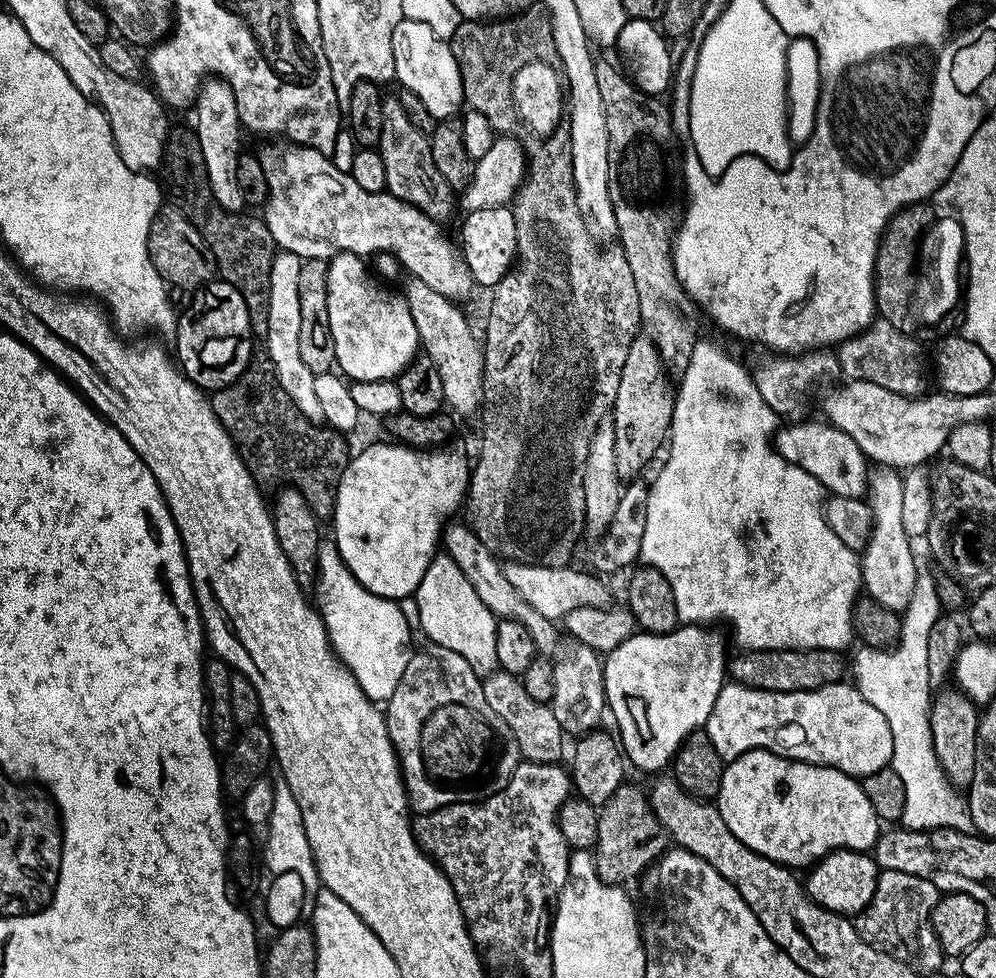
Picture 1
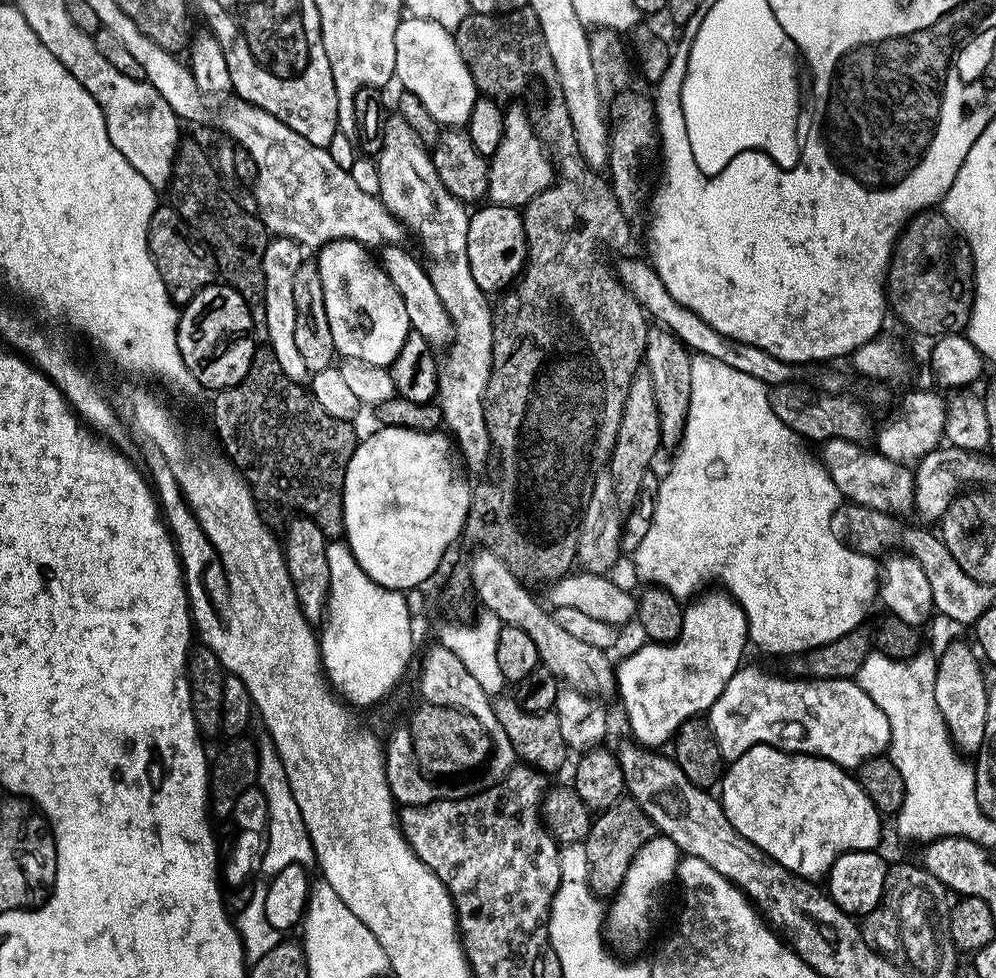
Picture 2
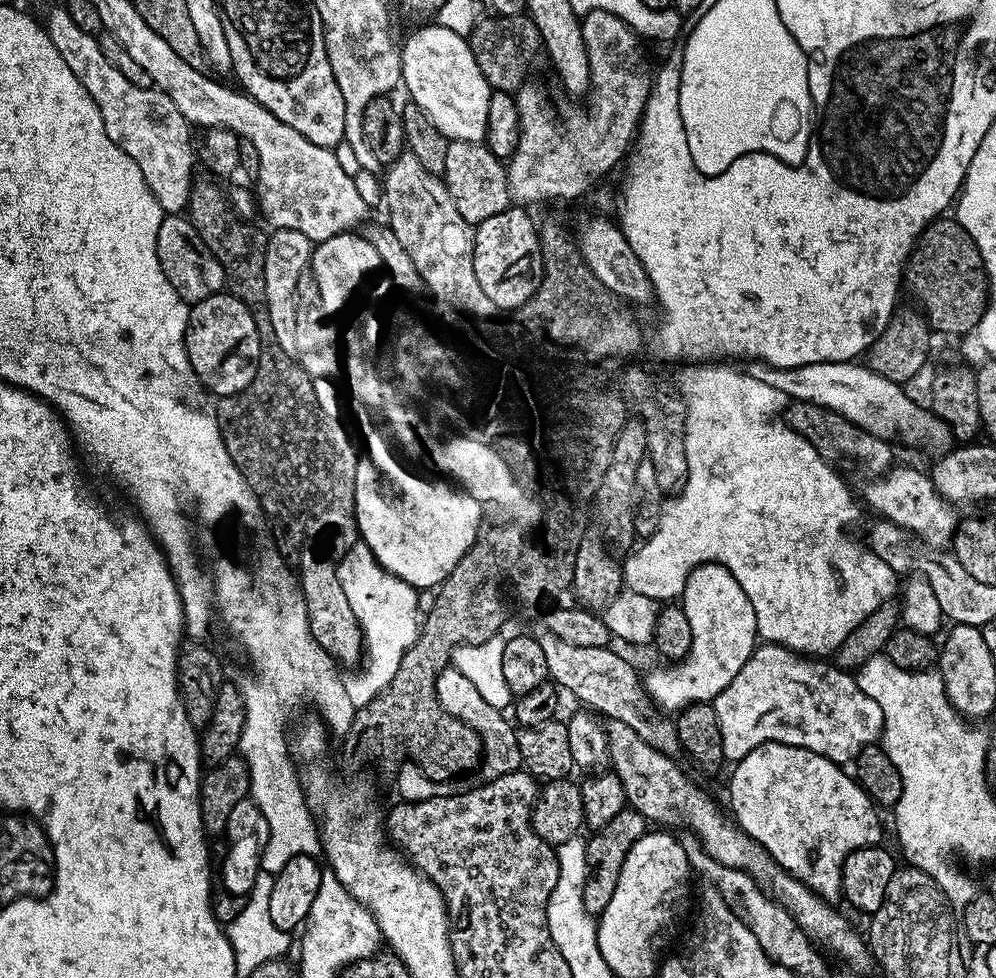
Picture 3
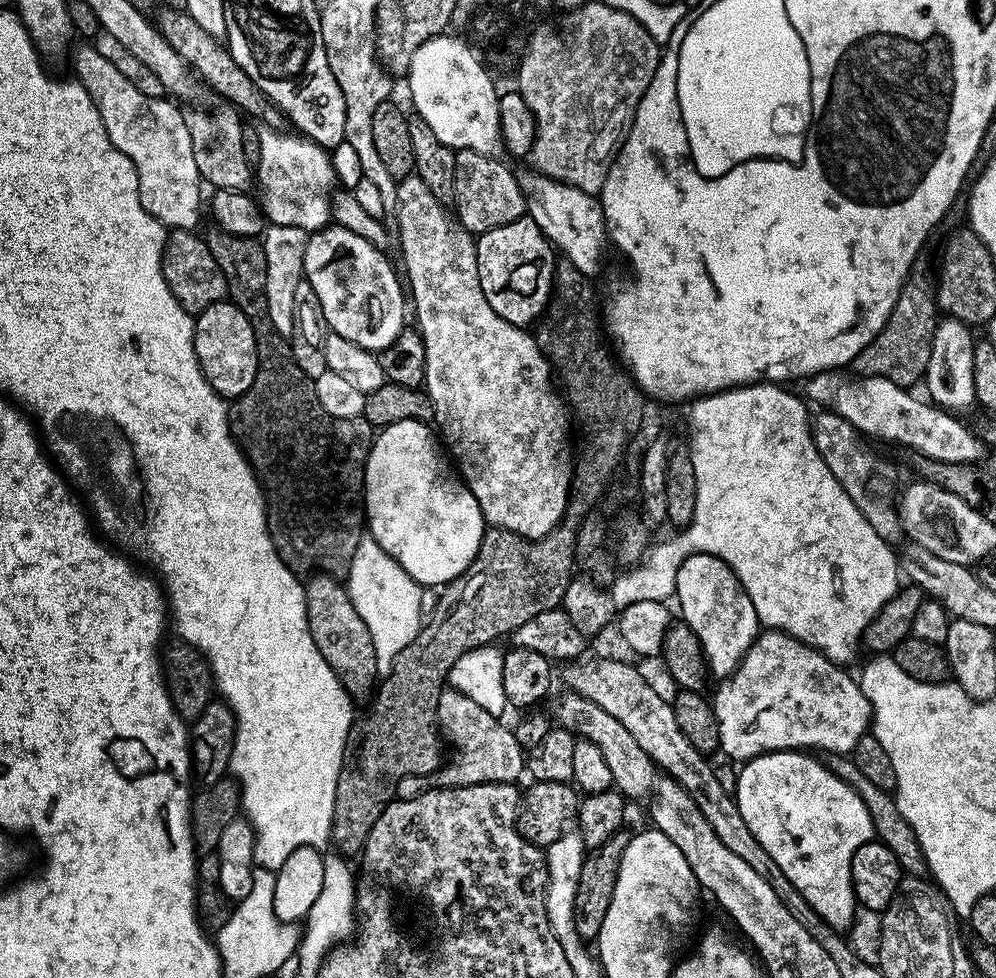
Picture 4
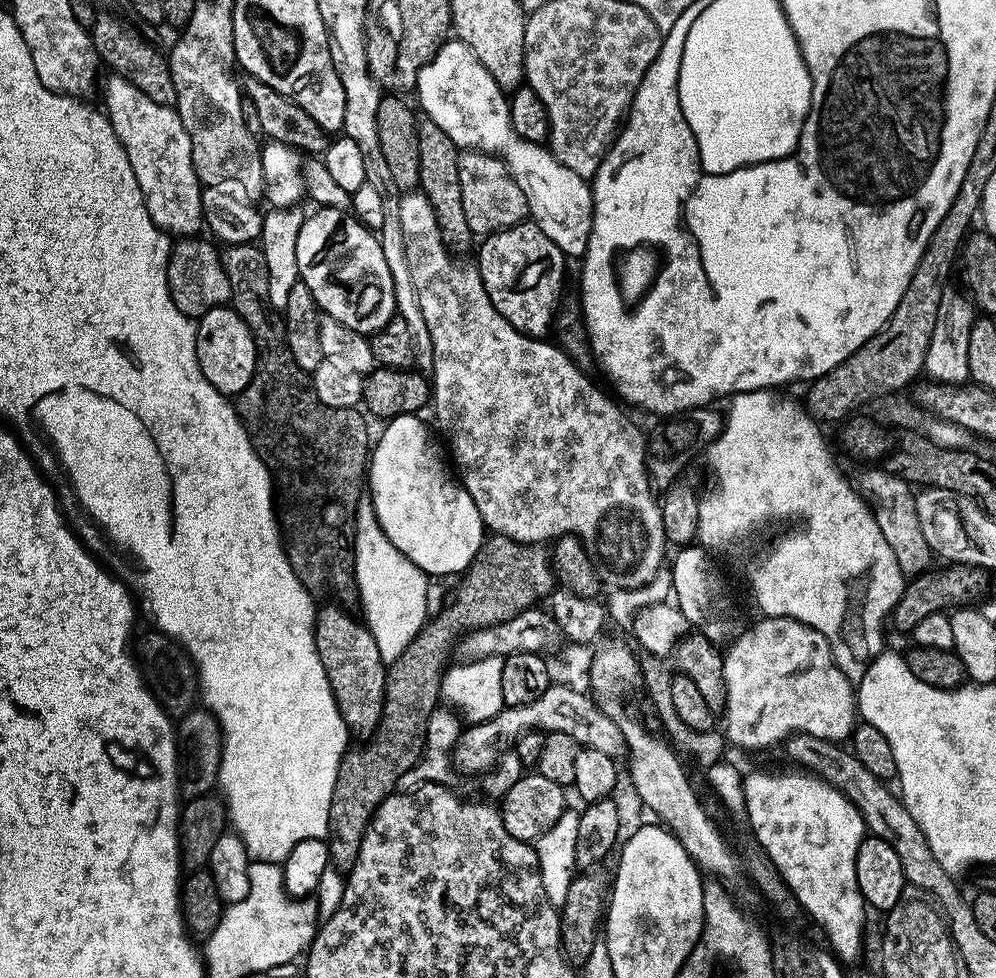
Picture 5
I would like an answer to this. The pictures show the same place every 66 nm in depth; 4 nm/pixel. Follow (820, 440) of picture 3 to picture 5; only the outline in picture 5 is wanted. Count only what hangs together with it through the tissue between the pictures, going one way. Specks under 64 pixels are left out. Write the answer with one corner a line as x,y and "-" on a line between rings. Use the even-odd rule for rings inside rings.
864,466
861,469
856,480
854,476
855,487
860,495
867,499
872,511
876,513
876,521
882,530
882,538
890,542
890,550
894,550
898,558
898,566
908,578
927,573
933,567
931,564
932,560
934,561
934,553
922,534
922,526
918,526
913,485
901,476
890,474
885,468

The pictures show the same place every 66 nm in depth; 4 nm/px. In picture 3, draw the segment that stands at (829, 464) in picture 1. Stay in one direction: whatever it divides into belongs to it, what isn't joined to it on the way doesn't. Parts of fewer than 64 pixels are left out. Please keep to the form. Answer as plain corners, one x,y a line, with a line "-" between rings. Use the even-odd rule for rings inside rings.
893,466
883,476
867,482
869,484
864,488
864,500
876,511
877,517
910,530
935,548
947,549
953,543
958,531
957,509
940,497
927,471
919,472
916,468

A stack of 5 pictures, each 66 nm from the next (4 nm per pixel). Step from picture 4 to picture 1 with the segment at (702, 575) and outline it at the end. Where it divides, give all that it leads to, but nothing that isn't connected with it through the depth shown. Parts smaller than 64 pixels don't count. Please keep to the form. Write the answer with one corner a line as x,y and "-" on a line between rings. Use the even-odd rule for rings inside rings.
683,625
677,627
672,632
667,632
664,636
654,635
652,633
635,632
630,638
622,642
621,646
616,646
615,650
607,653
604,658
604,695
605,703
607,704
609,713
613,714
618,730
616,732
621,749
627,758
627,761
632,763
640,770
646,772
659,773
667,763
668,765
673,761
677,749
684,741
685,737
691,732
695,732
702,727
705,727
712,711
714,702
717,701
718,694
724,688
727,677
727,661
728,653
726,654
726,644
723,636
716,631
718,629
701,625

